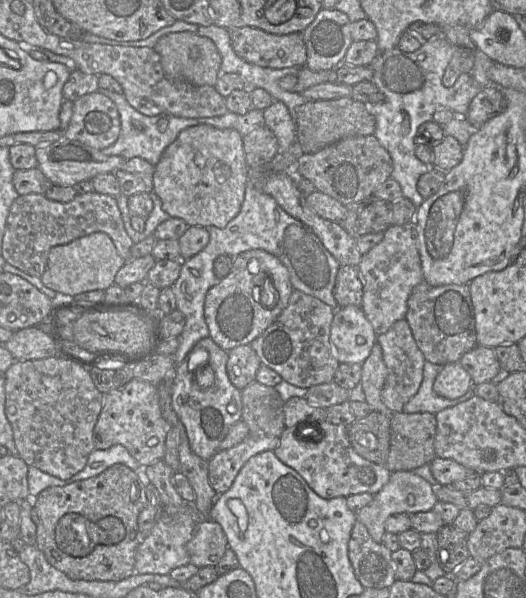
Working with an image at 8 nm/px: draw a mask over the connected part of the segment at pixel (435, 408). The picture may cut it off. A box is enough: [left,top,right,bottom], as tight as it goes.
[403,361,460,414]

